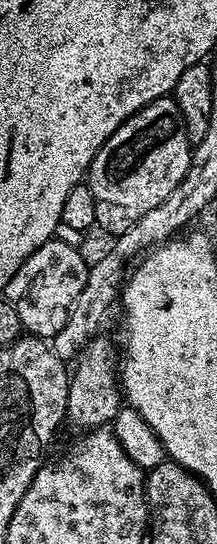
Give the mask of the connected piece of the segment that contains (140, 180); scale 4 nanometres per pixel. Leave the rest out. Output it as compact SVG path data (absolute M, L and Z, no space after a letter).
M165 97L147 103L142 110L134 113L122 125L118 125L115 133L98 149L94 161L88 167L86 182L94 193L94 213L96 227L109 231L117 237L129 230L138 220L146 216L150 209L162 204L166 197L177 188L178 183L186 177L190 169L190 157L194 144L189 141L182 113L178 109L175 98Z

